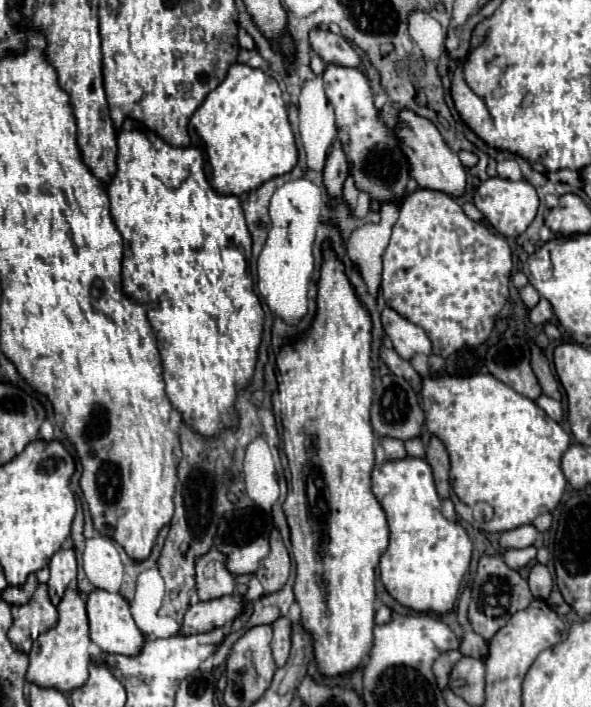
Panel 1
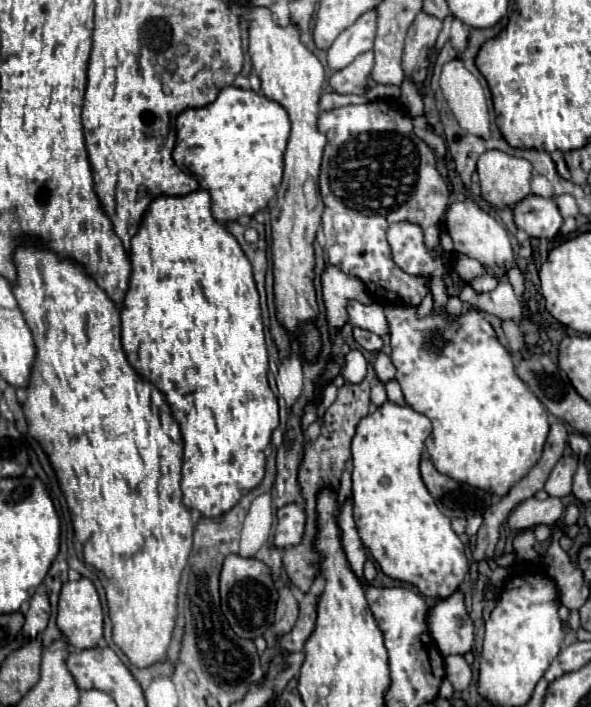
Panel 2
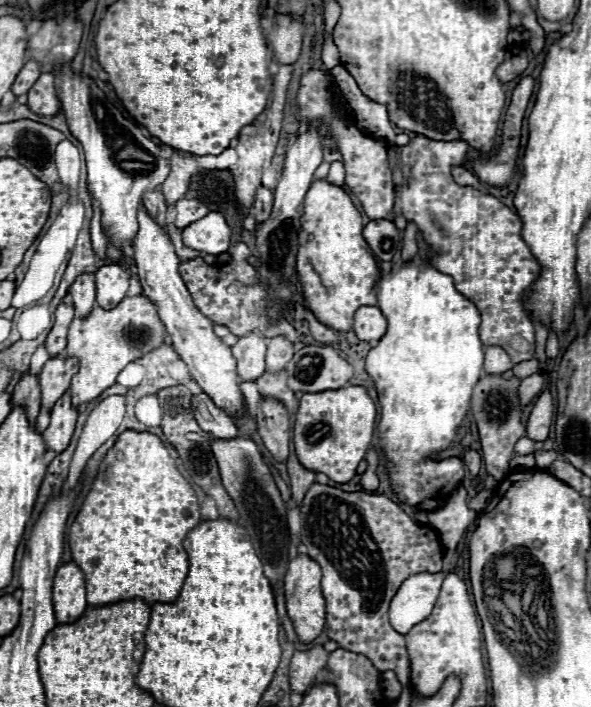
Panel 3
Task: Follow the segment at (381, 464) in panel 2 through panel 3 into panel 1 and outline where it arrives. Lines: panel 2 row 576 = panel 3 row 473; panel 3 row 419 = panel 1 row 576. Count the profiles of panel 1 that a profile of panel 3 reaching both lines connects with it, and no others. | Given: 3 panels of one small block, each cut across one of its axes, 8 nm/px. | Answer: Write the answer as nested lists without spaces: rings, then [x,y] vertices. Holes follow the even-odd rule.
[[[420,458],[384,462],[372,472],[372,492],[384,508],[390,528],[390,544],[380,558],[380,580],[388,594],[416,612],[448,614],[470,566],[472,540],[458,522],[440,514],[440,498],[430,466]]]

